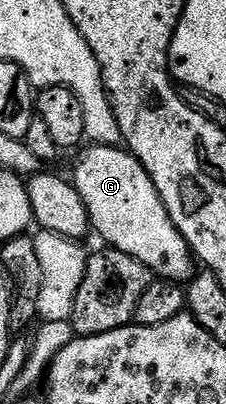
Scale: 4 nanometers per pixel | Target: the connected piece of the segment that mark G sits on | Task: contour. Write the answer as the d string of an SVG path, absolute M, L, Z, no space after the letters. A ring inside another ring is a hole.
M91 144L83 152L83 159L75 166L73 185L85 200L92 231L99 233L110 249L141 260L152 275L168 282L186 283L196 273L197 262L185 236L173 224L149 172L126 148Z

